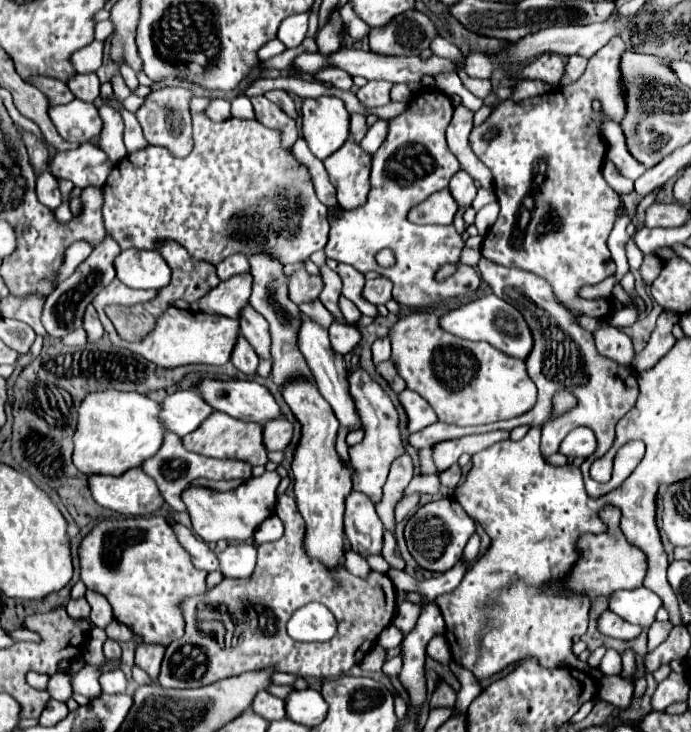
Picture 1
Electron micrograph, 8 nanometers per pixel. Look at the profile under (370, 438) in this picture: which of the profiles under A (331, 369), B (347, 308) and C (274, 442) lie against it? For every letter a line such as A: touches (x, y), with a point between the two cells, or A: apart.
A: touches (352, 400)
B: apart
C: apart

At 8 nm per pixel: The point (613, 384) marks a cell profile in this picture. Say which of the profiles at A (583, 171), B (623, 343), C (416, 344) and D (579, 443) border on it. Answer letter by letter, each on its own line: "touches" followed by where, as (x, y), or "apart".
A: touches (536, 275)
B: touches (606, 356)
C: touches (501, 419)
D: touches (575, 428)

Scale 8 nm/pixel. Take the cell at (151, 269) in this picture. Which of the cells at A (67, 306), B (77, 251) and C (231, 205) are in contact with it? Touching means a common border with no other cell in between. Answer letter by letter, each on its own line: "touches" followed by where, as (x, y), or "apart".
A: touches (113, 264)
B: apart
C: touches (139, 248)

